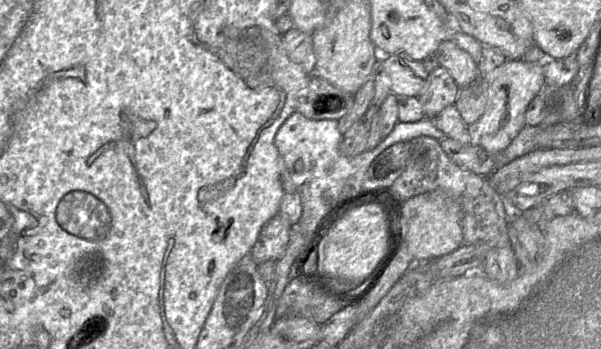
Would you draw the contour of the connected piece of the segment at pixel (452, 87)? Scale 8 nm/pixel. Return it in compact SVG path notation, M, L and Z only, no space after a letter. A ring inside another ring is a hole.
M440 65L435 68L428 77L426 87L418 96L425 116L434 119L445 107L455 105L459 89L446 68Z

